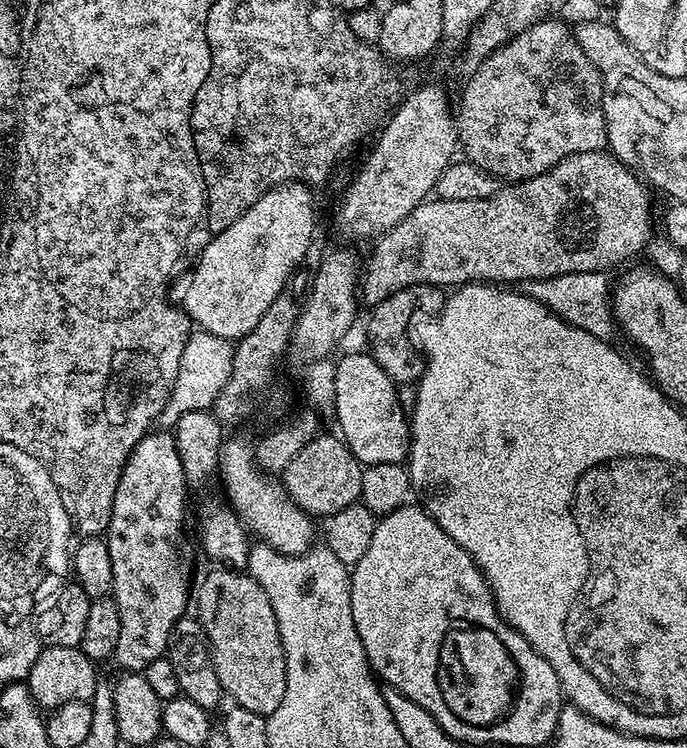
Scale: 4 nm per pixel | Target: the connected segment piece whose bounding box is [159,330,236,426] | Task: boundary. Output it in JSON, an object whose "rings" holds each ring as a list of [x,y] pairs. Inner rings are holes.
{"rings":[[[193,331],[186,342],[186,350],[182,350],[178,378],[174,378],[174,390],[170,390],[170,398],[162,410],[159,423],[174,426],[184,414],[194,410],[209,411],[215,405],[222,386],[226,386],[230,378],[235,353],[233,341],[223,340],[209,332]]]}

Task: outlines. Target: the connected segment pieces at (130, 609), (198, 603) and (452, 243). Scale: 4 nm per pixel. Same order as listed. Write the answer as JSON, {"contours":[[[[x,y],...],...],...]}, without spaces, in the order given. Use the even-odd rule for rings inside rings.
{"contours":[[[[149,431],[127,453],[124,469],[114,490],[114,506],[106,529],[110,550],[110,567],[114,570],[111,599],[118,606],[118,618],[122,621],[122,635],[114,663],[124,672],[143,673],[150,662],[165,655],[177,622],[189,611],[188,568],[180,557],[180,539],[184,536],[184,503],[188,500],[190,486],[182,470],[182,458],[178,454],[176,437],[171,431]]],[[[216,566],[213,572],[204,576],[200,589],[194,592],[194,608],[198,613],[201,626],[206,630],[208,646],[212,649],[214,670],[218,670],[218,682],[222,686],[225,697],[235,707],[254,710],[254,714],[268,717],[282,706],[282,698],[286,694],[286,658],[282,638],[278,630],[278,622],[274,618],[274,606],[270,606],[270,598],[266,598],[266,590],[258,586],[253,576],[244,570],[233,570],[228,566]]],[[[601,150],[584,151],[582,154],[568,155],[562,162],[556,163],[550,170],[536,175],[532,179],[513,181],[503,185],[489,198],[475,199],[473,201],[442,200],[439,198],[429,198],[415,207],[402,220],[398,226],[385,232],[377,239],[372,246],[372,254],[361,275],[360,296],[368,303],[369,307],[376,307],[388,297],[392,297],[399,290],[404,288],[418,288],[426,285],[434,285],[439,288],[454,288],[469,282],[511,282],[523,284],[526,281],[545,280],[550,277],[560,277],[562,274],[570,273],[590,273],[606,272],[628,258],[636,255],[648,242],[652,234],[652,202],[650,200],[651,191],[642,180],[630,171],[624,163],[617,159],[610,152]]]]}

